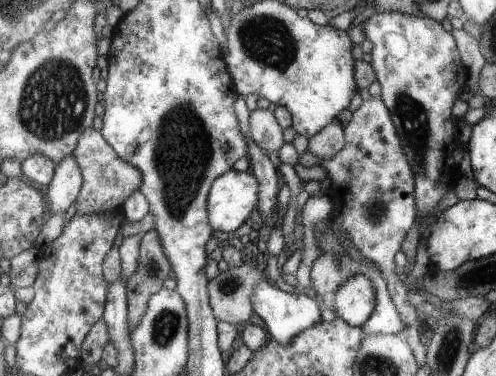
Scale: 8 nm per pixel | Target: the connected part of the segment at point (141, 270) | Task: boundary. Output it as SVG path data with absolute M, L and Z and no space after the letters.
M150 229L141 236L136 262L137 264L133 274L126 280L125 283L127 307L126 319L129 334L131 334L131 330L139 324L139 321L142 320L143 314L146 313L147 300L162 289L163 280L168 278L167 274L169 274L169 270L172 269L170 261L163 250L162 241L155 230Z

